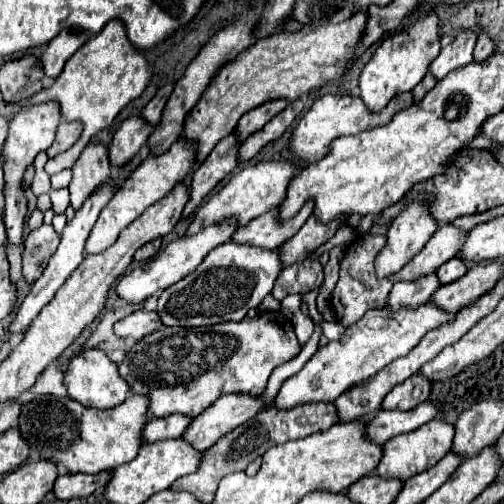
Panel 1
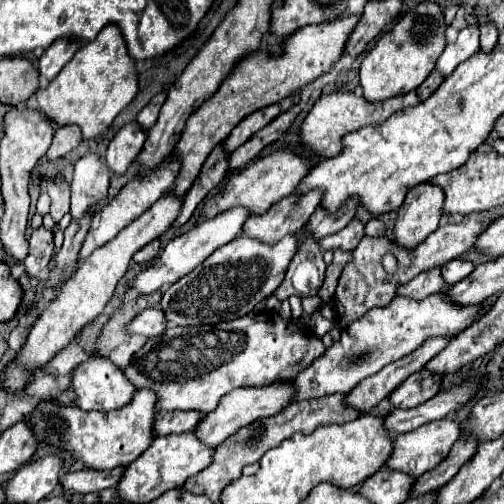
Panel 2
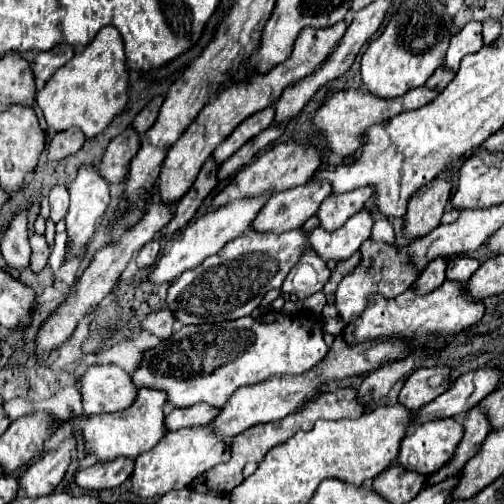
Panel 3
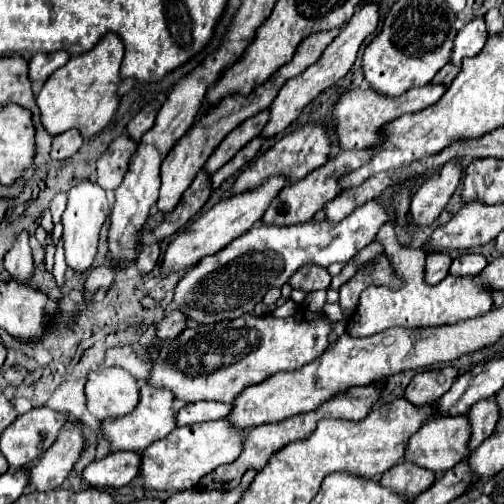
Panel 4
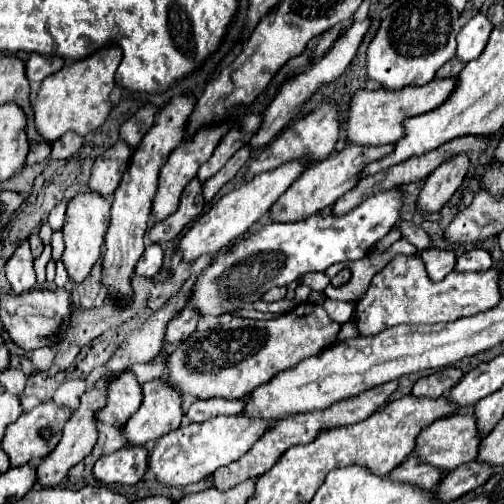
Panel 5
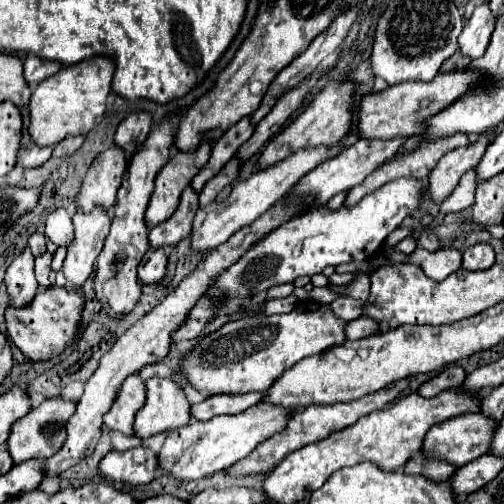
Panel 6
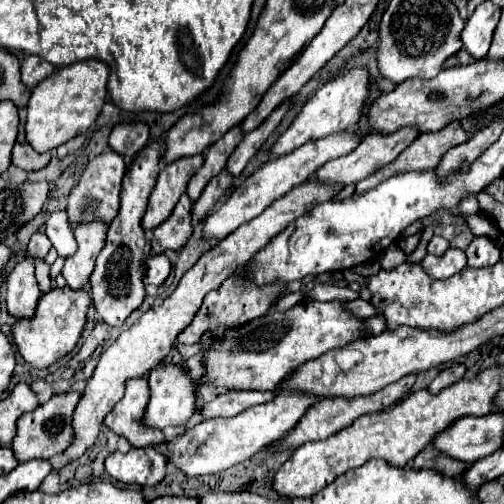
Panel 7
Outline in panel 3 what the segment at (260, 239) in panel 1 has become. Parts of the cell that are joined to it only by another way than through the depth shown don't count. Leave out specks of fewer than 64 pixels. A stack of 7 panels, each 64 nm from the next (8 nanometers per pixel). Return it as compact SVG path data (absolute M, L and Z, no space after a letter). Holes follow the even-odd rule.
M308 180L300 188L290 188L288 192L276 192L268 204L260 210L252 228L258 232L288 232L292 228L302 228L304 222L314 216L326 196L330 196L328 184L314 184Z

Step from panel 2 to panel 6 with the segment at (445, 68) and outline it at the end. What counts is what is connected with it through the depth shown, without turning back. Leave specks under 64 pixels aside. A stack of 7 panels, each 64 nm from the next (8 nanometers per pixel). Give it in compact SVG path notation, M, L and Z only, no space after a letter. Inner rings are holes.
M488 4L478 6L474 10L474 14L470 16L470 20L464 24L464 30L458 38L462 54L470 56L470 58L484 56L492 30L494 30L494 24L496 24L496 18L492 16Z

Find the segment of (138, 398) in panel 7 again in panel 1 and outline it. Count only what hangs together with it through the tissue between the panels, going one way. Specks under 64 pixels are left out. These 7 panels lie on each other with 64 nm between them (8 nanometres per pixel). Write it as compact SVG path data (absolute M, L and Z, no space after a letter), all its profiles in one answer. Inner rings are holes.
M86 348L70 360L70 366L64 374L64 384L68 388L68 396L80 404L86 404L86 408L114 408L116 404L122 404L126 400L130 390L128 382L122 376L118 376L118 366L98 348Z

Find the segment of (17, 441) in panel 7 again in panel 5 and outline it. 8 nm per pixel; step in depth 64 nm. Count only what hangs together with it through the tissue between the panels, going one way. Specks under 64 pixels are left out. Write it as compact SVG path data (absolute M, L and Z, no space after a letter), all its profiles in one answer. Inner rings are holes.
M50 400L50 402L38 404L34 410L22 414L16 422L12 422L6 428L6 436L2 440L2 450L8 454L10 464L22 466L22 464L36 462L36 460L42 460L44 456L48 456L48 452L52 452L52 448L56 448L56 444L60 442L62 428L70 420L70 416L72 416L70 408L60 406Z

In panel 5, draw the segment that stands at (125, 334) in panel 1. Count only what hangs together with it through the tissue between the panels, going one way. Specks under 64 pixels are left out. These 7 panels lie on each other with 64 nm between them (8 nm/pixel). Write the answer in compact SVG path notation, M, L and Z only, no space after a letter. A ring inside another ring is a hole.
M186 306L176 318L170 320L168 330L166 330L166 342L170 344L178 344L182 340L186 340L192 332L196 332L196 324L202 316L196 312L196 308Z

